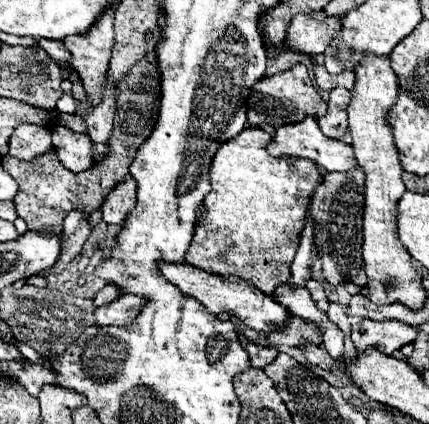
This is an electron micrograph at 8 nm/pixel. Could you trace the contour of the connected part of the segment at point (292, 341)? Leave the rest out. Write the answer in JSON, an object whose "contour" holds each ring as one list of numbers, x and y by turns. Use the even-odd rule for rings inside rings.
{"contour":[[291,316,289,326,283,330,275,330,269,336,265,336,269,340,269,344,277,346,277,344,287,344,287,346,299,346,303,342,317,342,321,344,321,332,313,322,307,322,299,316]]}

